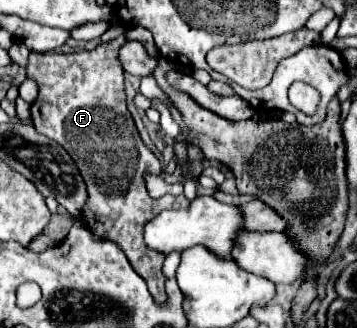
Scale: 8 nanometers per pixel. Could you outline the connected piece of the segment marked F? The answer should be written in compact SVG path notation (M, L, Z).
M125 33L113 39L111 43L101 43L93 51L79 51L79 53L31 53L29 65L27 65L27 77L31 77L37 87L39 95L37 101L31 105L33 125L35 129L63 145L63 149L69 151L71 159L75 161L85 185L87 185L87 201L81 209L81 219L87 225L87 229L97 239L109 239L113 243L119 243L119 247L125 251L131 267L145 279L147 289L155 303L163 305L167 301L165 293L165 275L161 271L163 267L163 253L157 253L149 249L143 241L143 227L147 221L151 221L155 215L159 215L159 199L151 199L147 187L145 187L145 173L159 175L159 159L147 149L147 145L141 141L135 123L127 111L125 105L125 87L123 87L123 69L119 61L119 49L127 41Z

